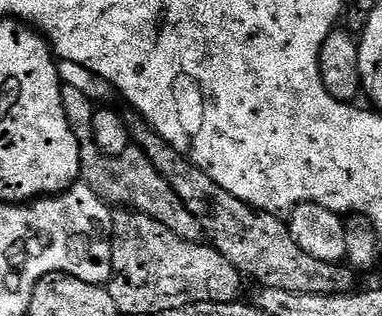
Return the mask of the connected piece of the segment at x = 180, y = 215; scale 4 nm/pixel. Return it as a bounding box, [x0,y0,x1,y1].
[63,85,203,242]

